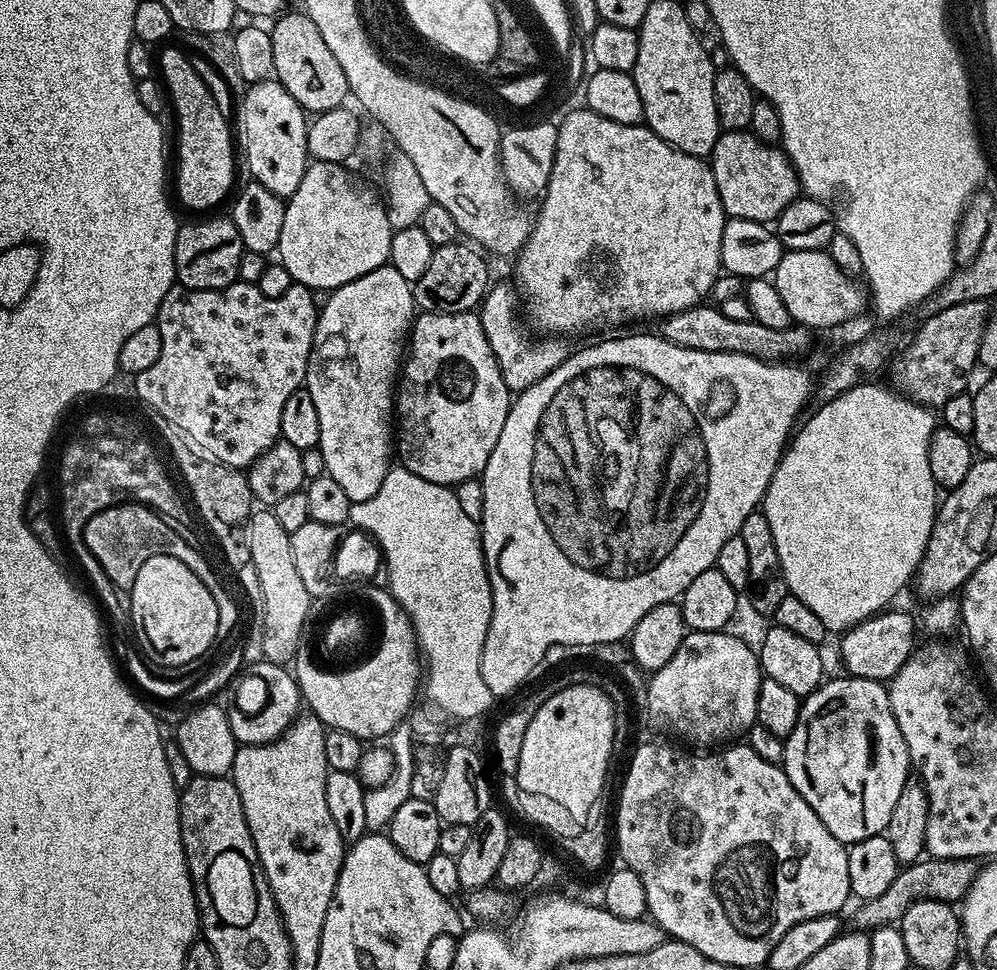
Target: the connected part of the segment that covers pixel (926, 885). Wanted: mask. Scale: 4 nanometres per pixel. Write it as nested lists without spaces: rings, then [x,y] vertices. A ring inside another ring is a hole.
[[[921,858],[914,864],[901,867],[885,893],[878,894],[878,898],[865,900],[859,905],[855,927],[860,930],[871,930],[887,924],[896,924],[904,917],[906,910],[910,910],[910,906],[920,900],[941,900],[943,904],[955,905],[963,901],[976,880],[977,871],[978,864],[974,860]]]

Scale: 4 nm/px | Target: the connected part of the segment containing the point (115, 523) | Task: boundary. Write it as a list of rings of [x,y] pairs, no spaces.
[[[115,504],[84,523],[82,542],[88,552],[94,554],[98,566],[102,566],[112,585],[118,590],[130,590],[134,586],[134,578],[138,578],[138,570],[142,570],[150,558],[173,556],[186,566],[190,566],[192,560],[203,562],[206,559],[201,549],[191,548],[168,524],[171,523],[147,504]]]

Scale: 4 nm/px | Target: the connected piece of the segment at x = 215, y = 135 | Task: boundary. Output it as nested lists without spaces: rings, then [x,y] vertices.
[[[167,48],[161,56],[159,53],[158,72],[170,108],[176,111],[176,152],[180,155],[176,164],[176,192],[188,208],[212,208],[222,203],[224,195],[232,188],[232,175],[236,172],[236,160],[232,157],[234,132],[228,129],[229,117],[218,110],[214,94],[210,94],[206,82],[198,78],[192,56],[176,48]]]

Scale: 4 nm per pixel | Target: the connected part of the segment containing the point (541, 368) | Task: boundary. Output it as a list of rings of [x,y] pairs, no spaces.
[[[493,283],[478,305],[478,315],[509,393],[519,394],[546,378],[546,374],[553,372],[570,355],[570,347],[568,348],[569,341],[564,338],[528,340],[528,332],[524,329],[525,321],[516,317],[517,289],[509,284]]]

